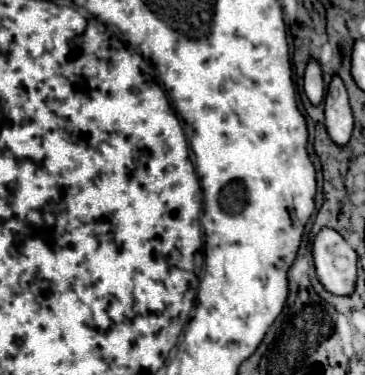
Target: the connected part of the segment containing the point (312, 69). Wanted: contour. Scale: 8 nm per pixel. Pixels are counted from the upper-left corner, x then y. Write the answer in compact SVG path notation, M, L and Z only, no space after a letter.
M312 58L306 66L306 74L304 74L304 92L310 98L312 104L320 104L322 96L324 96L324 80L322 80L322 70L320 64Z

